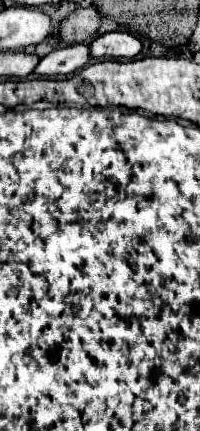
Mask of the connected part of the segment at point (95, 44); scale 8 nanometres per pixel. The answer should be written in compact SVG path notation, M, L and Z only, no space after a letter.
M112 31L90 43L92 57L126 57L132 59L142 51L142 41L128 31Z

